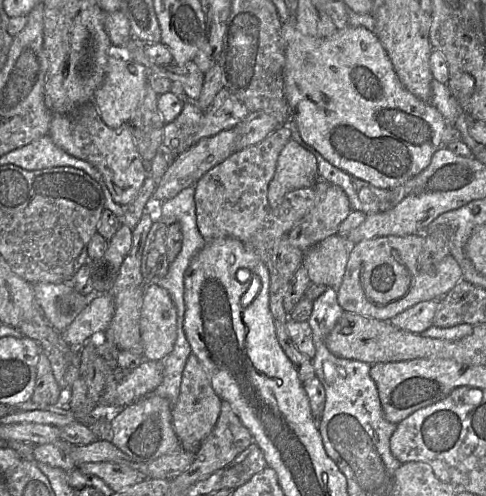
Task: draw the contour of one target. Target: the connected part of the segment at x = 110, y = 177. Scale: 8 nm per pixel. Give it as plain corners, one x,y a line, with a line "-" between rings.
91,99
69,113
53,114
49,135
59,148
99,170
116,203
127,206
136,198
146,179
146,162
135,145
130,122
116,129
108,127

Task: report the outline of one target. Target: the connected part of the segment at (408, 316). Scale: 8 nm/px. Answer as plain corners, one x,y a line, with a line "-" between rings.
439,299
419,302
394,316
390,323
397,328
421,333
434,325
438,305

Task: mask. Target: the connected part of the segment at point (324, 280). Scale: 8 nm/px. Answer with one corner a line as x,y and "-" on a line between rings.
338,233
305,251
303,265
311,283
324,284
338,290
346,271
349,253
349,242

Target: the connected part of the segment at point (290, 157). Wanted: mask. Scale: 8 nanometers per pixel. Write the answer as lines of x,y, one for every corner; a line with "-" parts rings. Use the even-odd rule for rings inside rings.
290,139
279,154
275,174
269,184
270,205
278,206
287,192
313,187
319,179
315,155

